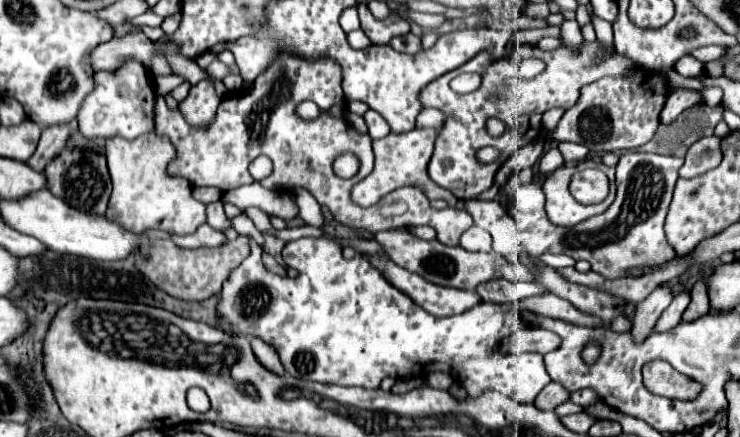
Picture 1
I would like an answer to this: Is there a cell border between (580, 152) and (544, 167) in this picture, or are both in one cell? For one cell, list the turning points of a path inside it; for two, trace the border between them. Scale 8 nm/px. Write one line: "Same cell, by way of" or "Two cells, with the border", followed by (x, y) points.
Two cells, with the border (557, 148), (559, 149), (559, 152), (561, 152), (561, 154), (563, 155), (565, 163)

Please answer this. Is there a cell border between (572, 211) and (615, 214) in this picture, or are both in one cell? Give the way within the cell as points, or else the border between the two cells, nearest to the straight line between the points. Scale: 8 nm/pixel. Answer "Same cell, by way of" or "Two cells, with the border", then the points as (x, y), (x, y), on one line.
Two cells, with the border (559, 226), (570, 228), (579, 224), (579, 222), (584, 222), (587, 218), (602, 214), (613, 203), (616, 195)

